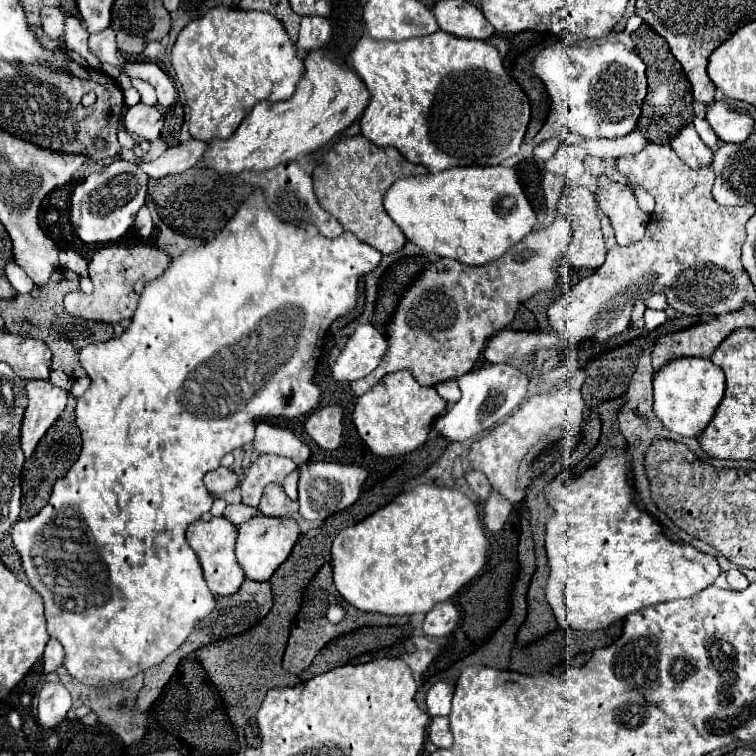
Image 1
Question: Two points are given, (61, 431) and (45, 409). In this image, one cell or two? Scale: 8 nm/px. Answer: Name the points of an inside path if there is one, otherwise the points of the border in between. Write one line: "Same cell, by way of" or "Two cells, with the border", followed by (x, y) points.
Two cells, with the border (25, 457), (30, 457), (34, 453), (38, 442), (40, 442), (44, 434), (56, 423), (56, 420), (68, 407), (69, 395)

